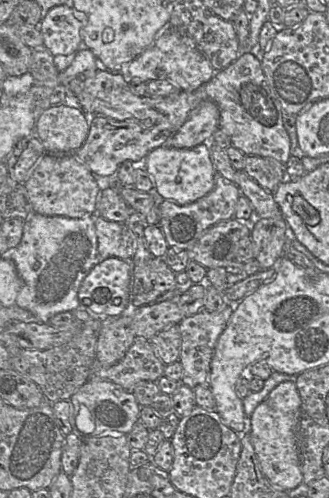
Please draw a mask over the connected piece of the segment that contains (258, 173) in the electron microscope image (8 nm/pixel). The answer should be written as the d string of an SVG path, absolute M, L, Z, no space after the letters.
M245 156L244 171L269 192L274 192L286 179L285 164L271 157Z

